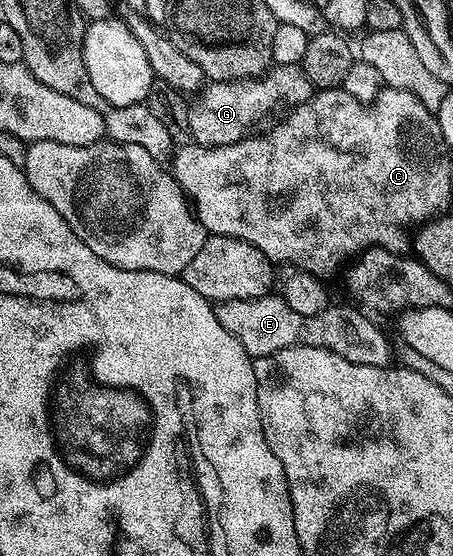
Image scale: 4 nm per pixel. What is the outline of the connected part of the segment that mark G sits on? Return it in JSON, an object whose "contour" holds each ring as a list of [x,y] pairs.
{"contour":[[[274,65],[255,79],[236,79],[234,83],[210,82],[197,97],[197,104],[193,103],[189,108],[192,142],[201,147],[235,145],[240,139],[248,139],[258,129],[264,128],[264,123],[272,115],[280,116],[303,105],[314,93],[312,81],[305,76],[300,66],[291,65]]]}

